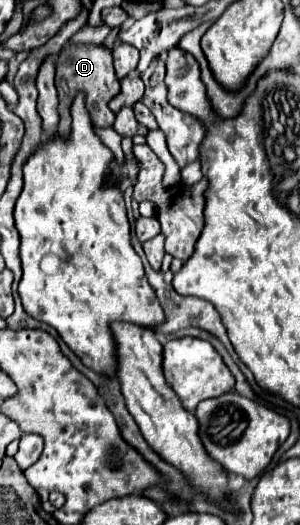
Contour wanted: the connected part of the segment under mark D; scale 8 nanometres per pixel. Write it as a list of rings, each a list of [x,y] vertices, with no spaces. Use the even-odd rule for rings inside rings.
[[[66,45],[62,53],[56,59],[56,89],[58,89],[58,111],[60,111],[60,125],[58,125],[58,135],[68,137],[70,135],[70,107],[74,103],[74,97],[78,91],[84,93],[86,109],[90,113],[90,121],[94,127],[112,127],[114,123],[114,113],[110,111],[108,103],[114,95],[120,91],[120,81],[116,79],[114,67],[112,67],[112,53],[104,49],[102,45]]]

